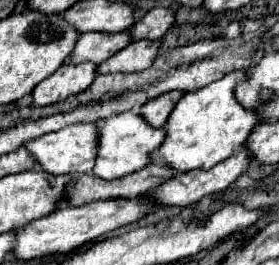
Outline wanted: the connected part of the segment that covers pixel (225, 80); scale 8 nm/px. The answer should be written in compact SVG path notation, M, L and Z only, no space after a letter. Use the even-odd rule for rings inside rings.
M243 70L231 72L217 82L203 86L197 92L187 92L171 112L167 120L167 138L153 152L153 162L167 164L177 172L187 172L193 168L209 170L215 164L227 160L239 146L243 146L249 134L261 124L259 110L247 110L235 98L235 88L245 82L247 74Z

